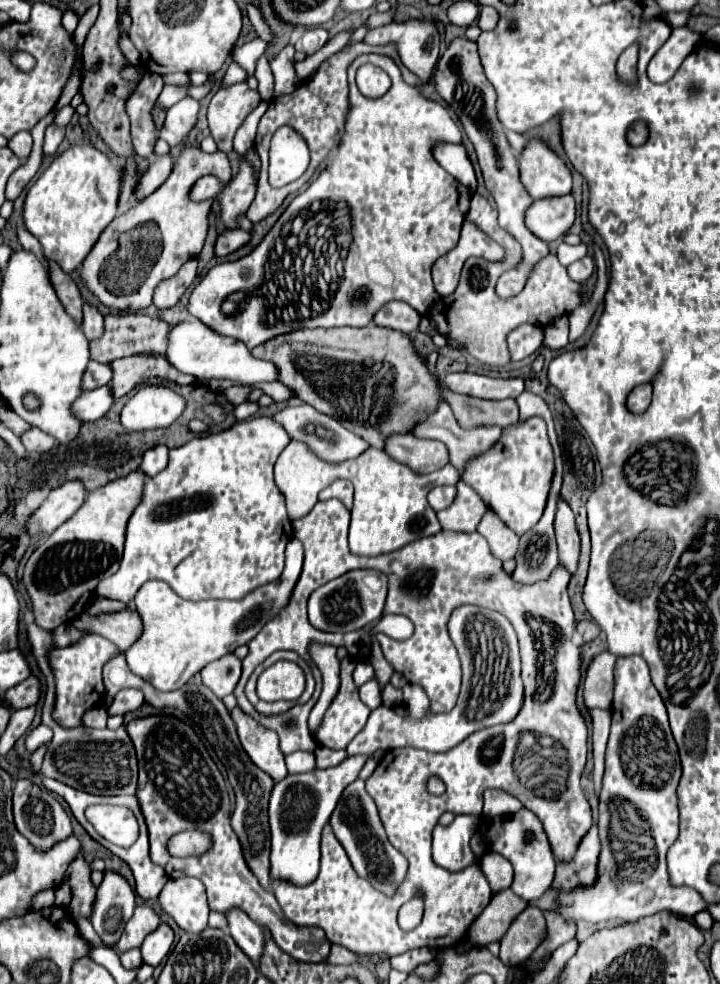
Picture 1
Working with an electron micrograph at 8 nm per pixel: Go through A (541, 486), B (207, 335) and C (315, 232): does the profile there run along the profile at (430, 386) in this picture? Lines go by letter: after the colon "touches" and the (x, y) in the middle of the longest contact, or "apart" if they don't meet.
A: touches (509, 425)
B: touches (266, 360)
C: touches (311, 328)

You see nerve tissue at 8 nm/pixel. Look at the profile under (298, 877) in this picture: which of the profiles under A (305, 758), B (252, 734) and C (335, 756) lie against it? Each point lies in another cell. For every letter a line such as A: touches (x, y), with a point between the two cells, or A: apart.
A: touches (301, 771)
B: touches (281, 779)
C: touches (331, 766)

